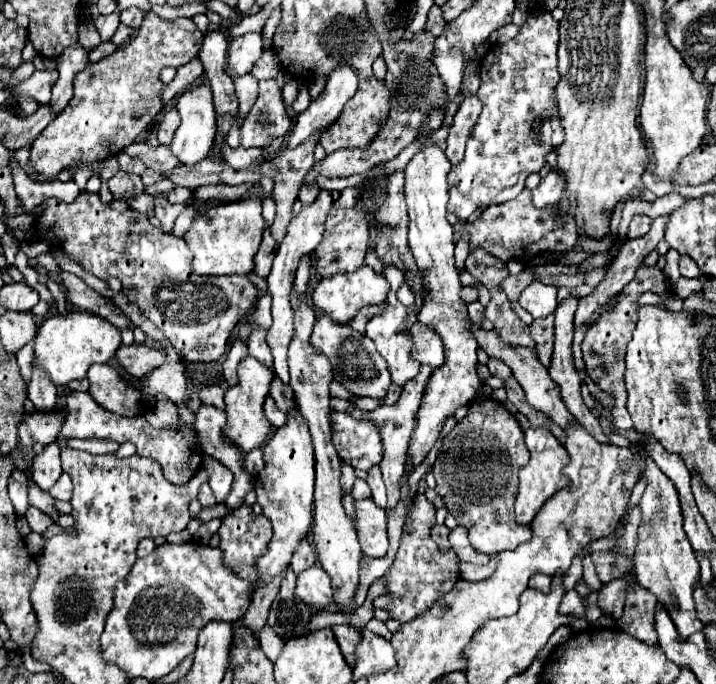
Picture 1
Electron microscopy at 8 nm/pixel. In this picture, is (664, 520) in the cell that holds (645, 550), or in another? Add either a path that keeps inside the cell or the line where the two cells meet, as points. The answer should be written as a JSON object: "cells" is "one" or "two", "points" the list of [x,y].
{"cells":"one","points":[[653,535]]}

